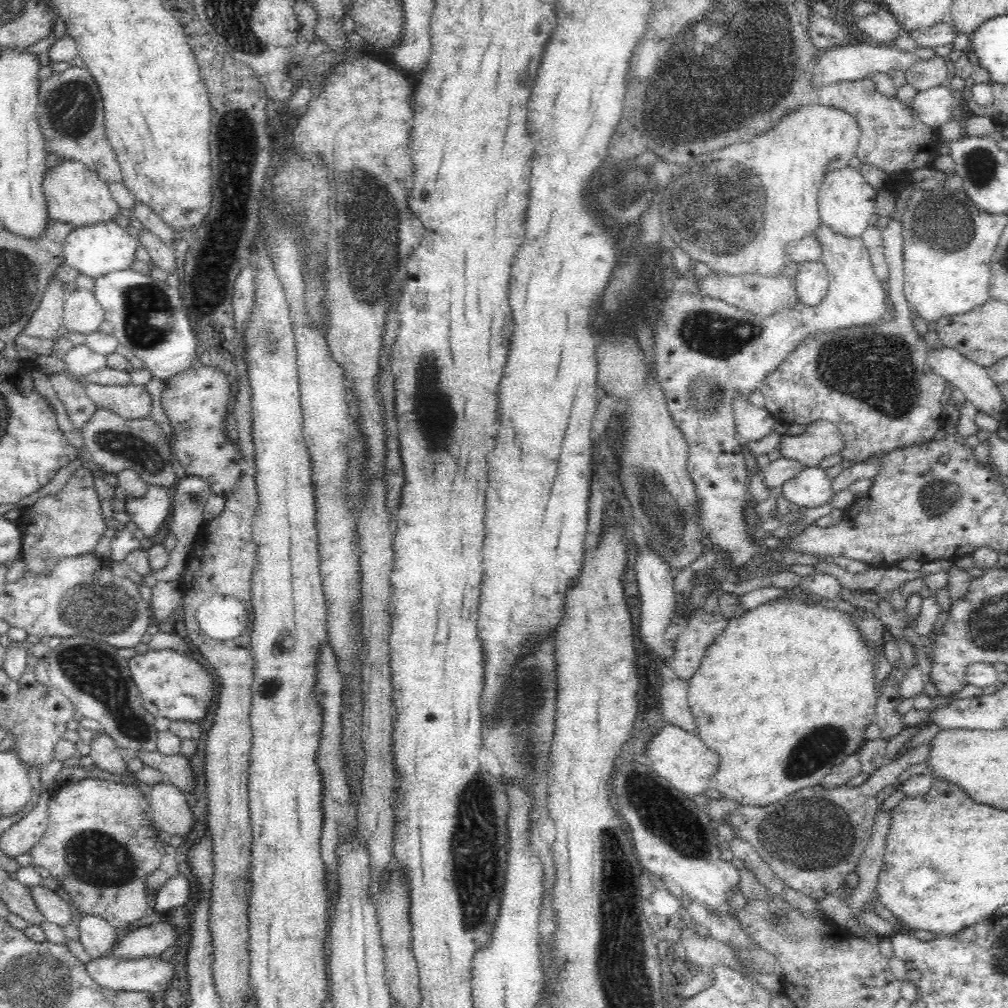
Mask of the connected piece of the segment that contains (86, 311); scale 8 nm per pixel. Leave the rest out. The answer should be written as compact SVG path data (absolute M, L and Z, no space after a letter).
M78 288L67 293L62 315L62 325L72 332L86 335L96 334L105 320L103 308L92 292Z

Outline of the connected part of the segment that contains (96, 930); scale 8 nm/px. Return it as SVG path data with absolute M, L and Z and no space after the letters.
M82 915L78 931L79 941L92 959L107 956L118 942L118 936L122 936L122 931L112 927L102 916Z

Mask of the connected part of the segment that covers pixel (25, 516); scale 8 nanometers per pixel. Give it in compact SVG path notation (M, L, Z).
M81 466L56 495L44 496L30 507L22 508L18 530L22 534L22 558L29 574L50 574L50 570L64 558L78 558L94 554L96 543L106 528L100 510L100 498L94 487L92 471Z

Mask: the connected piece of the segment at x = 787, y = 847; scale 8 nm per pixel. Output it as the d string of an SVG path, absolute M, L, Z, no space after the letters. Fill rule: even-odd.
M921 744L899 759L885 762L859 786L801 788L766 806L736 806L723 822L732 825L736 837L750 843L786 886L820 900L836 888L845 887L846 876L856 871L857 862L871 840L878 794L913 764L927 762L930 749L929 744Z

